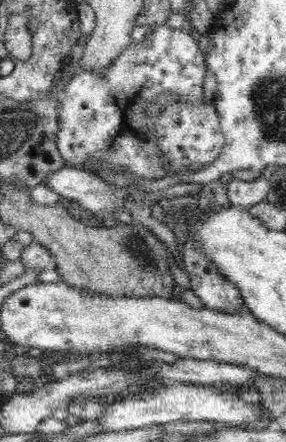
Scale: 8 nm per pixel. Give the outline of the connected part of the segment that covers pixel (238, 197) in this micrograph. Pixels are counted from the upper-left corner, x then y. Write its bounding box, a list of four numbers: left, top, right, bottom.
[227,174,270,208]

